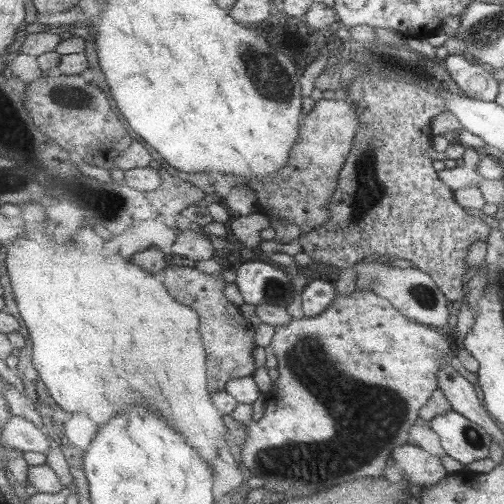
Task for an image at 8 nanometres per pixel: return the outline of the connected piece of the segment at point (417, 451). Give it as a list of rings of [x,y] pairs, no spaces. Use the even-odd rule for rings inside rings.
[[[409,442],[393,450],[392,458],[402,468],[405,478],[415,486],[427,488],[447,476],[440,457]]]

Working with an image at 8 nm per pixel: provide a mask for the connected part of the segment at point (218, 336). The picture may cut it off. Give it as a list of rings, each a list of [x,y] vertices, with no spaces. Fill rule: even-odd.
[[[169,258],[169,265],[167,265],[163,272],[161,272],[160,277],[162,277],[162,281],[167,284],[167,290],[171,290],[171,294],[175,296],[175,299],[178,299],[179,302],[183,303],[185,306],[190,306],[193,310],[197,310],[200,316],[200,330],[203,334],[204,343],[207,347],[207,356],[208,356],[208,385],[210,386],[210,392],[211,394],[220,393],[226,390],[227,383],[230,380],[233,380],[235,378],[243,378],[246,376],[253,375],[253,372],[255,372],[255,360],[253,360],[253,348],[255,348],[255,328],[243,318],[243,314],[241,314],[241,310],[239,310],[239,306],[237,306],[235,303],[231,302],[230,299],[227,298],[226,295],[226,286],[228,285],[227,282],[225,282],[225,276],[223,276],[222,271],[212,273],[212,274],[206,274],[205,272],[201,272],[198,269],[195,269],[195,267],[187,267],[187,266],[172,266],[170,265],[170,258]]]

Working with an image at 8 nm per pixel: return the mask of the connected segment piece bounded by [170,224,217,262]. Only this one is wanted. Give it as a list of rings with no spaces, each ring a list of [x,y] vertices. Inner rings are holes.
[[[183,224],[181,231],[177,233],[177,240],[173,243],[170,252],[199,262],[199,260],[213,259],[217,249],[213,248],[211,240],[205,234],[191,231]]]

